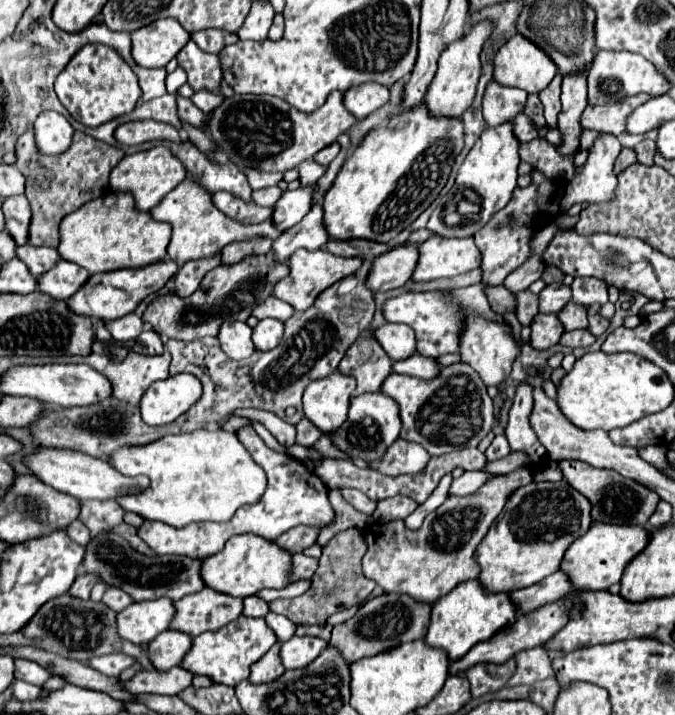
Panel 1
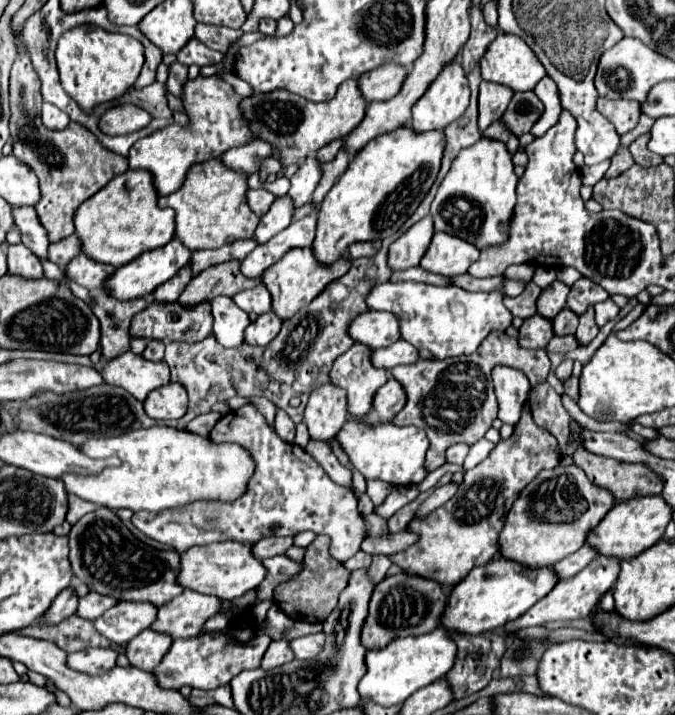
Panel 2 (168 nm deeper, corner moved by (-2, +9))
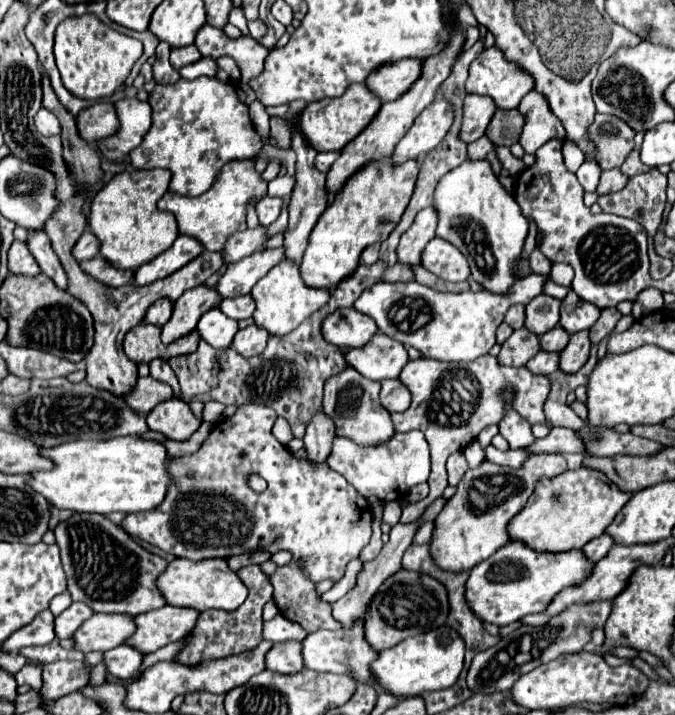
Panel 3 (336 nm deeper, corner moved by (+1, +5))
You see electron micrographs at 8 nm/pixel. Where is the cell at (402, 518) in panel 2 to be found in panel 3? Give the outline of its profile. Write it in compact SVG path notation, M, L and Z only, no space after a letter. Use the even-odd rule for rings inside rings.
M484 355L470 363L442 363L436 359L416 359L408 361L400 373L400 381L412 393L412 405L404 413L392 413L392 423L396 431L412 431L420 429L426 435L430 445L430 459L432 459L432 473L428 479L430 495L417 503L409 503L402 510L402 522L415 521L424 509L442 495L448 485L446 475L446 459L448 455L462 451L468 443L472 443L478 433L498 423L504 415L504 403L500 399L500 391L506 385L512 385L516 391L516 403L520 403L520 415L536 425L546 423L544 415L544 401L550 391L550 381L544 375L536 375L526 367L506 367L500 365L496 357Z

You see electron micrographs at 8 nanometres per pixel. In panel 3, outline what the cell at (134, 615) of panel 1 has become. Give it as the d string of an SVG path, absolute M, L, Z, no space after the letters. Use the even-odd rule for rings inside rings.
M94 613L74 633L76 647L84 653L108 651L128 641L136 631L134 617L128 613Z

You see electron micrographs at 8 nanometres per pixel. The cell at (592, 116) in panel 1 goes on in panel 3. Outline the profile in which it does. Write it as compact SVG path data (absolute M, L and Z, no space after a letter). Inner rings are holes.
M596 113L592 123L592 139L598 147L598 161L602 169L620 167L626 155L634 149L636 131L614 115Z

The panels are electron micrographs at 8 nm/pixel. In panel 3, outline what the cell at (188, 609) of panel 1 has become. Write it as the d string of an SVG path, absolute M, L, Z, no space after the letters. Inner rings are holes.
M164 605L156 611L136 615L134 621L138 629L132 635L132 639L128 639L126 643L140 649L142 653L152 653L172 641L190 635L196 625L198 613L200 611L196 609L180 609Z

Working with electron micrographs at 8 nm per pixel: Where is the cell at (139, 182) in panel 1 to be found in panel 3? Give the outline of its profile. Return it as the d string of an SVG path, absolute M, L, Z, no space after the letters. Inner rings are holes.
M198 77L194 81L180 79L174 85L156 85L156 89L150 93L148 99L152 107L152 117L154 123L150 131L144 135L144 141L130 151L130 165L134 169L168 169L172 171L172 181L168 185L168 191L186 195L186 197L196 197L202 195L204 191L210 189L210 185L216 179L216 173L220 171L222 165L230 161L242 161L242 159L252 159L260 153L262 149L262 139L256 133L250 117L248 117L248 107L238 101L234 85L230 83L220 83L212 77Z

